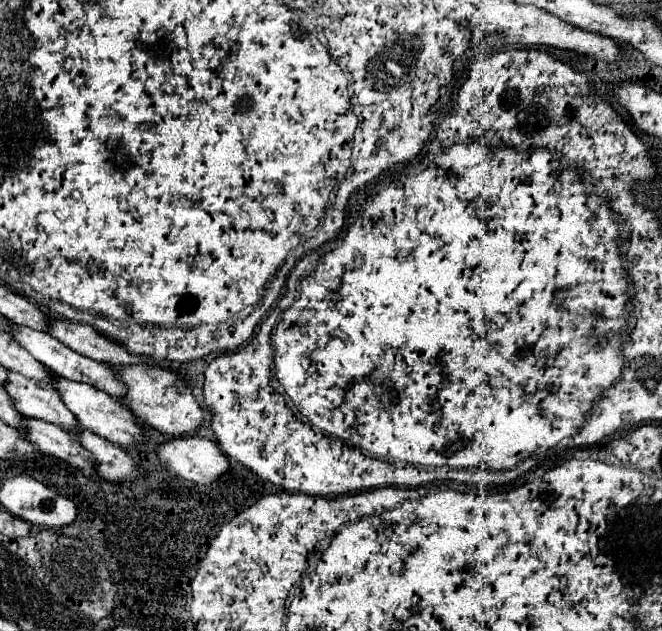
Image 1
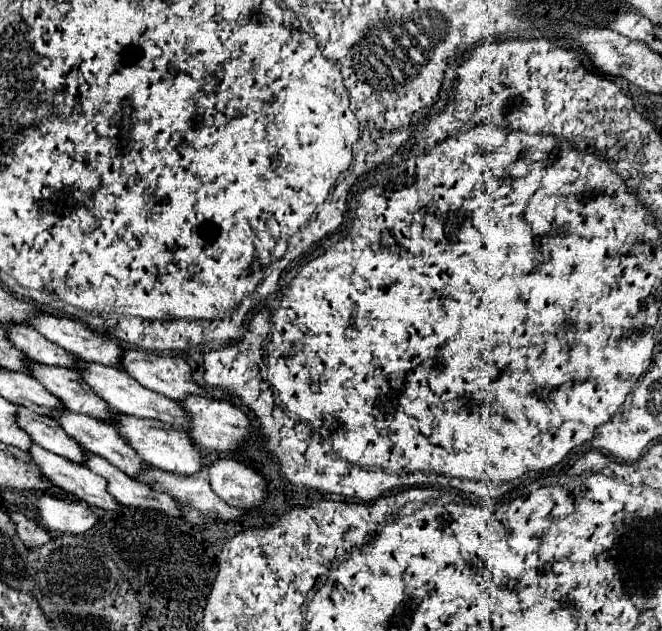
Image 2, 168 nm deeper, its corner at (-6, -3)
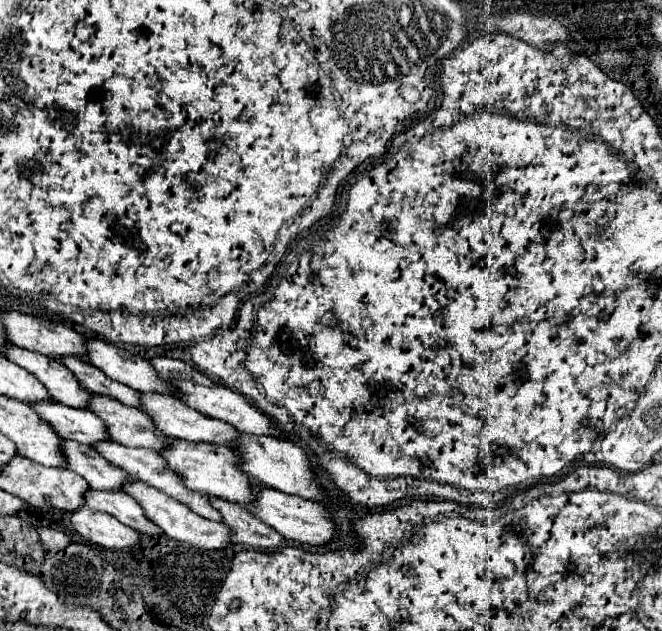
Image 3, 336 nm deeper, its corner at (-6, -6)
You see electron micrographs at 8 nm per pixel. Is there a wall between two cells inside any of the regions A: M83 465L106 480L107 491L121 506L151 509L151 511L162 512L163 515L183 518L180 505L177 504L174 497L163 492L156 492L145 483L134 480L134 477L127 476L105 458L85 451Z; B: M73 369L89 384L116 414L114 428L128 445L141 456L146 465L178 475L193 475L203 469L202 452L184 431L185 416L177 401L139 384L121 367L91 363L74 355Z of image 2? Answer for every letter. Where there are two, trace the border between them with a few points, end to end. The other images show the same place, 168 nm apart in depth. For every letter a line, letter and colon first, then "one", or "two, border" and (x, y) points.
A: one
B: two, border (116, 414), (120, 412), (139, 417), (155, 418), (165, 421), (173, 427), (183, 429)

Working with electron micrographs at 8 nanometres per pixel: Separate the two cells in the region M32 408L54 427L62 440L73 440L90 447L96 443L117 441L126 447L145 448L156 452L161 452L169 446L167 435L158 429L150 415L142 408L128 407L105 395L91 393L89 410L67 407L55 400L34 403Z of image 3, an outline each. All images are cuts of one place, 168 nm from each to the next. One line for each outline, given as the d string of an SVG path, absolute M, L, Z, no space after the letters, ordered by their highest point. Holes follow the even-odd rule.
M91 393L89 411L106 423L113 441L134 448L161 452L169 446L169 438L141 408L128 407L105 395Z
M55 400L34 403L32 408L54 427L62 440L73 440L90 447L113 442L106 423L92 411L67 407Z

